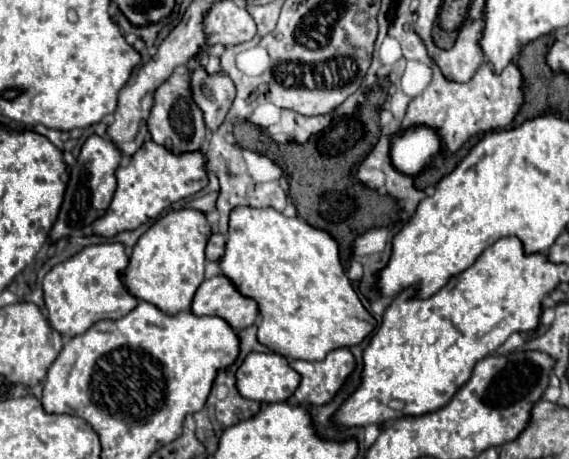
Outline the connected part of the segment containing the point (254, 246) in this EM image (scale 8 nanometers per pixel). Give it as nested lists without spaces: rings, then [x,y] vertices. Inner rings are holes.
[[[273,207],[233,209],[229,215],[225,253],[219,259],[219,267],[241,295],[251,297],[257,303],[261,315],[261,323],[257,327],[259,343],[289,361],[321,361],[333,349],[359,345],[375,327],[375,319],[361,305],[355,289],[351,287],[351,281],[341,267],[335,239],[329,233],[311,227],[299,217],[285,217]]]

